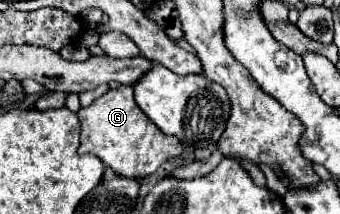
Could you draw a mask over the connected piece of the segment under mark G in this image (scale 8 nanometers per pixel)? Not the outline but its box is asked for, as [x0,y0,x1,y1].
[78,85,184,179]

